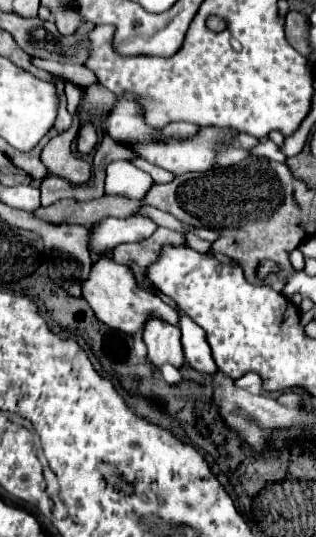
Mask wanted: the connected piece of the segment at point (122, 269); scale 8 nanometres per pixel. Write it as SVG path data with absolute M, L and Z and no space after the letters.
M107 255L91 265L89 277L81 283L81 291L83 291L83 297L87 299L87 303L91 305L91 309L95 311L97 319L103 321L105 325L109 325L111 329L119 329L123 333L135 335L139 329L143 329L143 323L149 315L157 315L159 319L165 319L167 323L179 325L179 311L175 307L167 305L157 295L141 289L135 281L133 271L127 265L115 263Z

